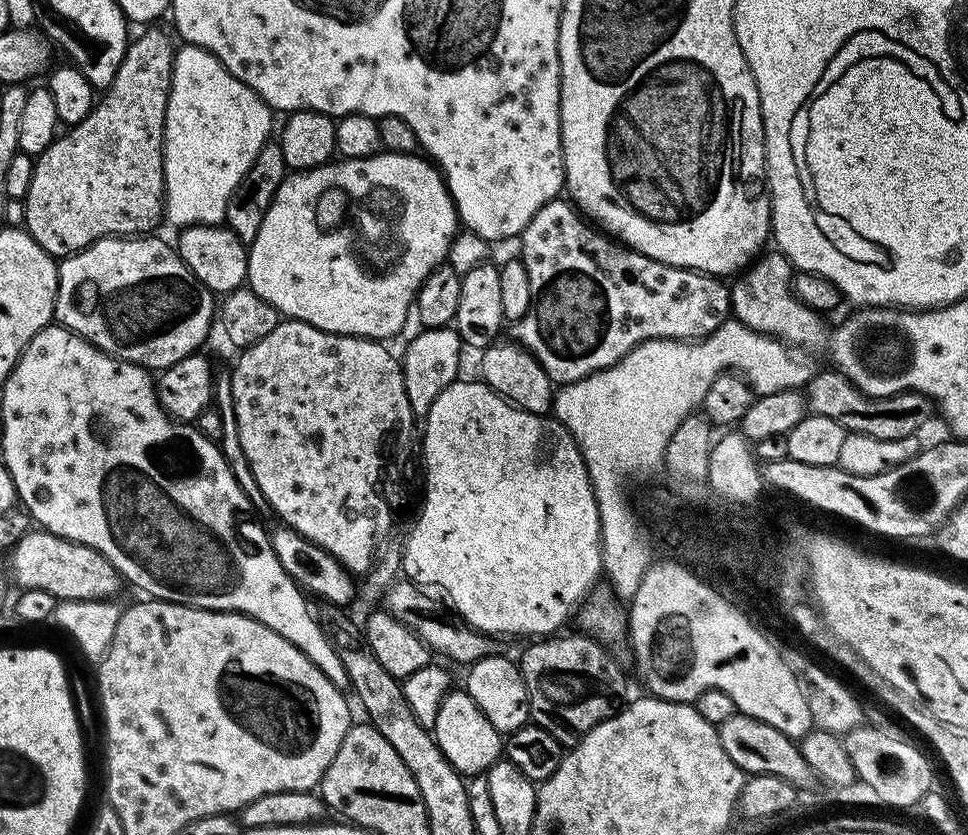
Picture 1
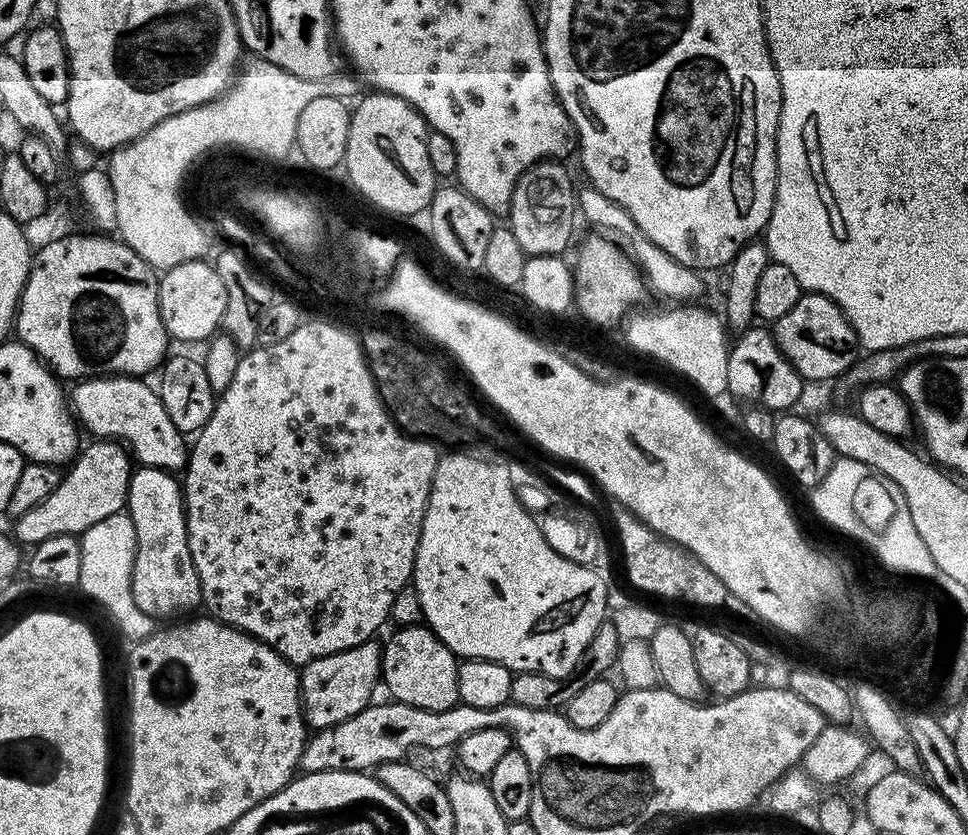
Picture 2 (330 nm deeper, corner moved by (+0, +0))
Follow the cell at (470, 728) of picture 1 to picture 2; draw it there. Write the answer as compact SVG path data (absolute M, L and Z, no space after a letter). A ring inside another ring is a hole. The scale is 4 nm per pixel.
M427 626L396 628L393 633L388 641L383 641L380 654L380 675L383 687L388 687L388 692L392 695L389 697L398 704L418 706L418 710L450 710L459 704L458 670L460 664L456 653L448 649Z

